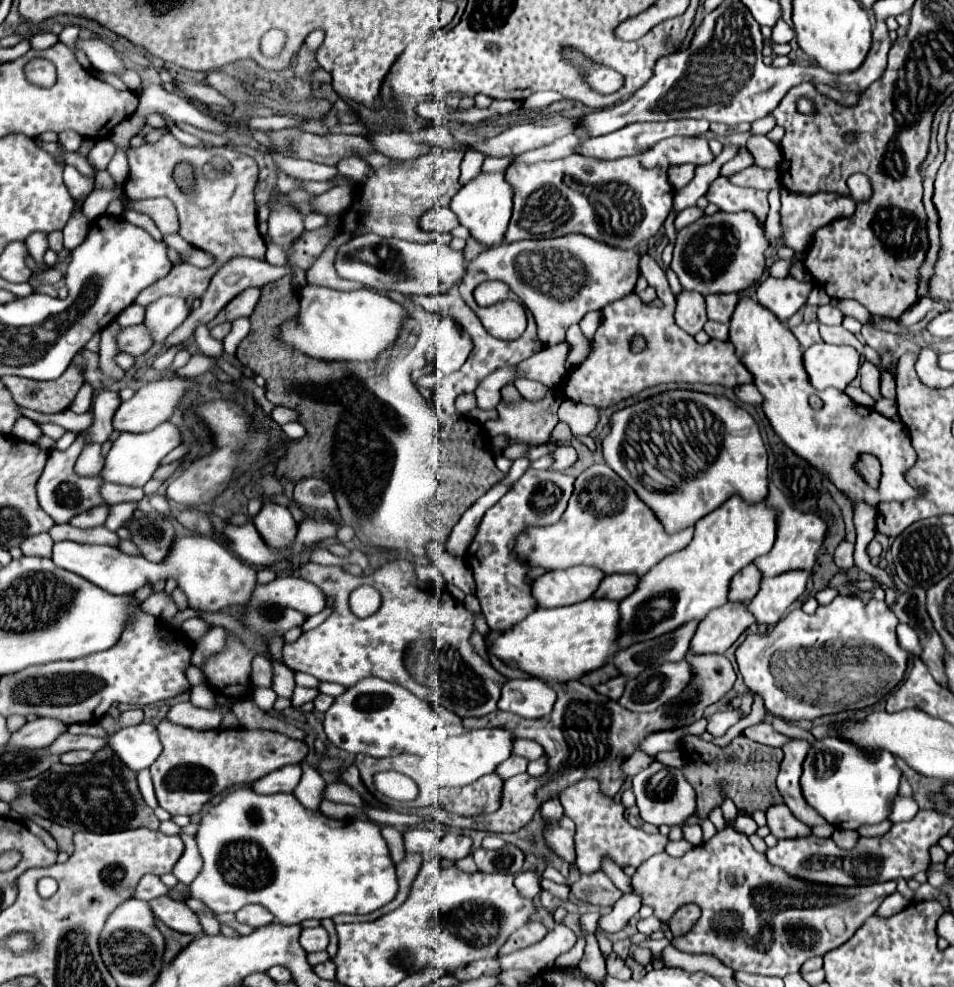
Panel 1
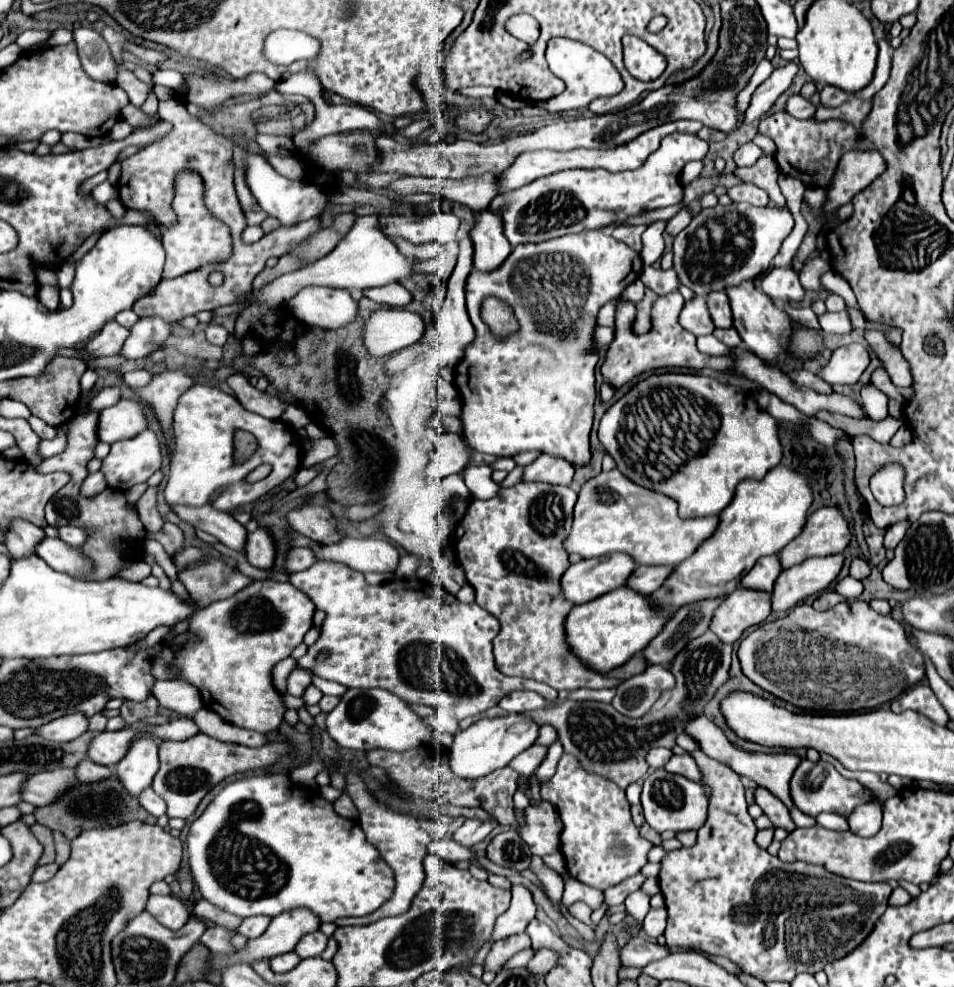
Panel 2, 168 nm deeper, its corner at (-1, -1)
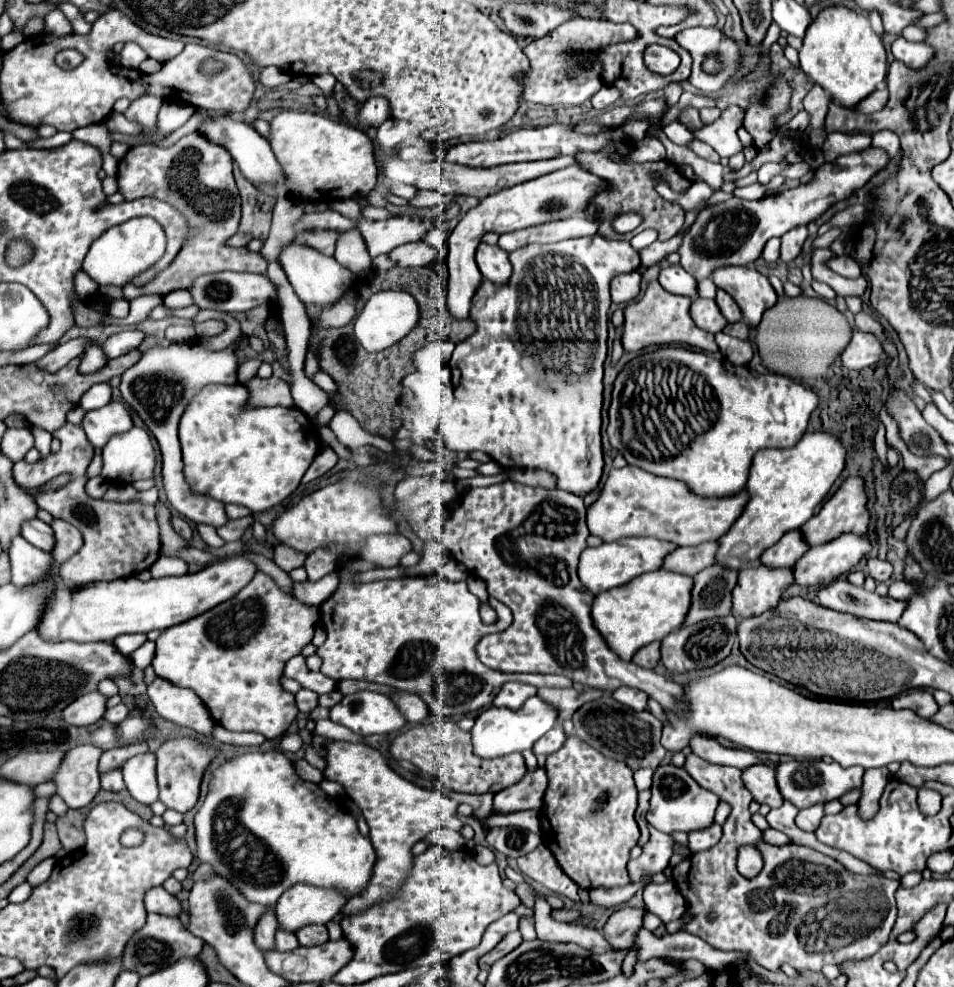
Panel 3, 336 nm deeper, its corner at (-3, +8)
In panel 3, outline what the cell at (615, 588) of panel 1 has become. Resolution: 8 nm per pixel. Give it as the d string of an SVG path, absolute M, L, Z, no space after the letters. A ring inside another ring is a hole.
M700 543L694 547L678 547L662 561L662 569L682 575L694 575L710 565L714 565L714 553L718 549L718 543Z

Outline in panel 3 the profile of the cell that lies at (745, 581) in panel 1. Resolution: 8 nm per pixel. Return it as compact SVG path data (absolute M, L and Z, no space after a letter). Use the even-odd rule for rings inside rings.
M800 531L786 533L786 537L782 537L782 541L778 541L778 545L772 545L770 549L766 549L766 553L762 553L760 563L768 565L772 569L792 567L794 561L798 557L802 557L806 551L808 551L808 545L802 541Z

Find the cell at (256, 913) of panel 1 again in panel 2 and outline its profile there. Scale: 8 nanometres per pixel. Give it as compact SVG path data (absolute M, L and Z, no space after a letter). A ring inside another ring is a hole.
M250 916L250 918L244 918L244 920L242 920L238 932L240 932L242 936L246 936L248 940L252 940L252 938L262 936L264 930L268 928L268 924L270 924L270 918L268 918L268 916Z

